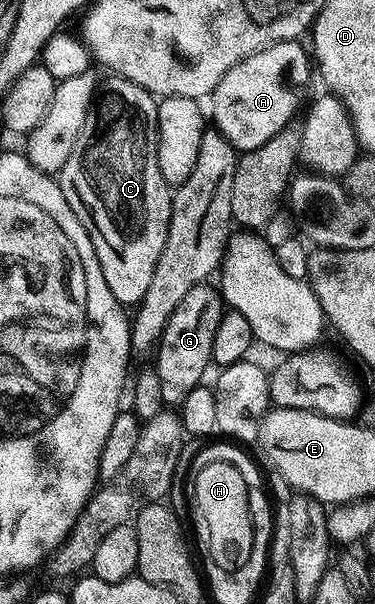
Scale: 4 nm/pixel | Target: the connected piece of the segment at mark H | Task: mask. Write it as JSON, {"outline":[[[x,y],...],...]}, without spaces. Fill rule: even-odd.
{"outline":[[[214,464],[205,466],[192,480],[194,486],[194,531],[198,534],[198,543],[206,550],[207,560],[210,563],[220,565],[220,569],[225,571],[237,571],[252,557],[252,541],[254,540],[254,530],[252,529],[252,517],[250,516],[250,505],[252,496],[244,485],[244,477],[240,477],[240,472],[236,465]]]}

